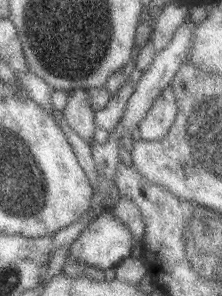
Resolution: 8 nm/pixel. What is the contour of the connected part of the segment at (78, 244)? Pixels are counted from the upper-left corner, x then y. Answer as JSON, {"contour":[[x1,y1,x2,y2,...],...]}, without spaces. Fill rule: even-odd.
{"contour":[[102,209,85,229,68,245,66,263,77,262,89,268,104,271,115,268,123,260,130,257,134,242,129,230,112,214]]}

